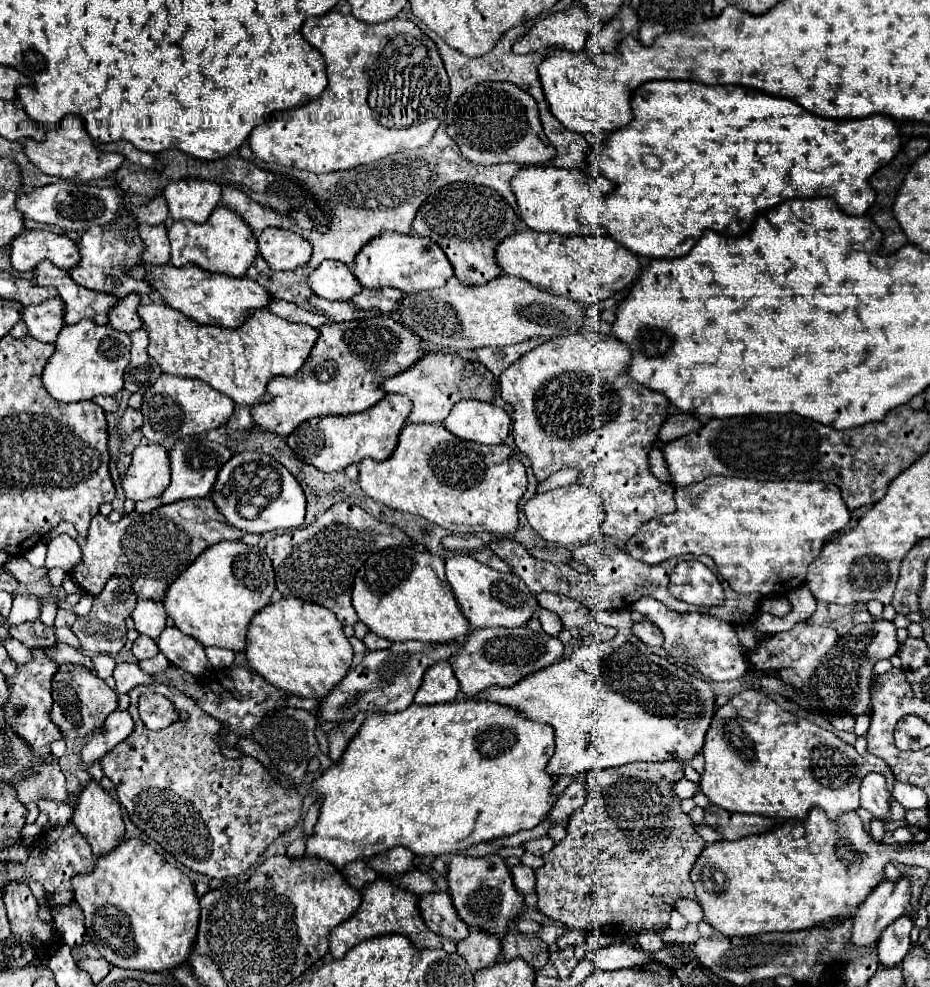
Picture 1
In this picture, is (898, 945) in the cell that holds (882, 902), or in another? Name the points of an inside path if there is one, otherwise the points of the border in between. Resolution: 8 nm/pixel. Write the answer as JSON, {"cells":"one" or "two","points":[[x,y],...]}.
{"cells":"two","points":[[877,943],[877,941],[879,941],[880,939],[881,933],[892,922],[895,922],[898,918],[901,918],[903,915],[905,915]]}

